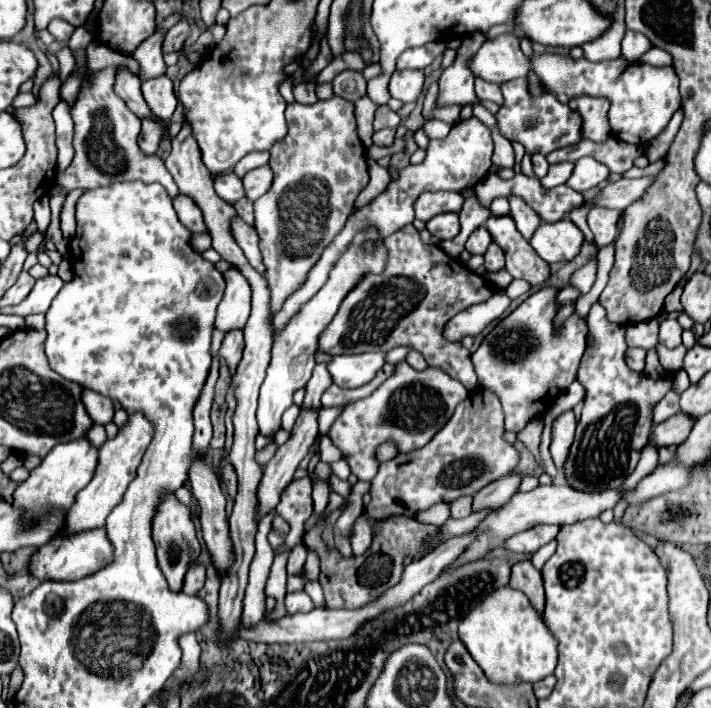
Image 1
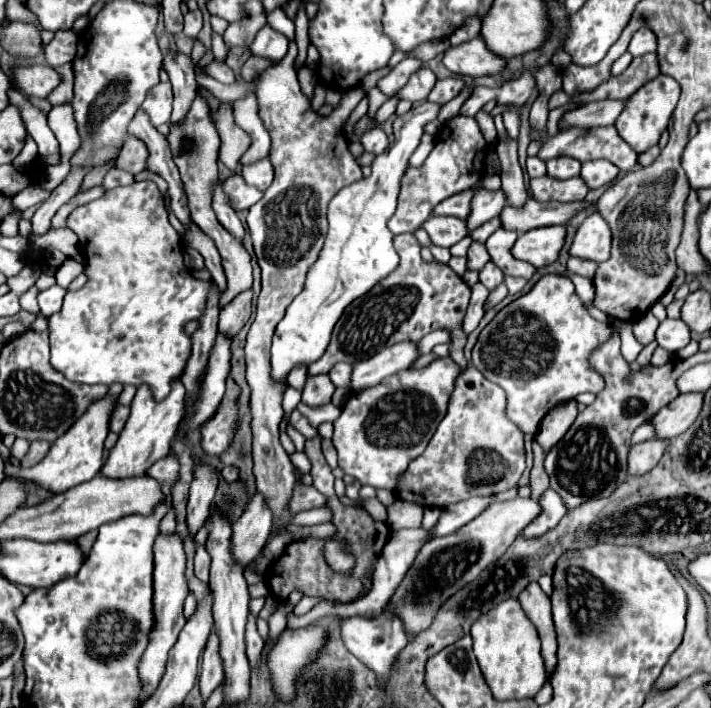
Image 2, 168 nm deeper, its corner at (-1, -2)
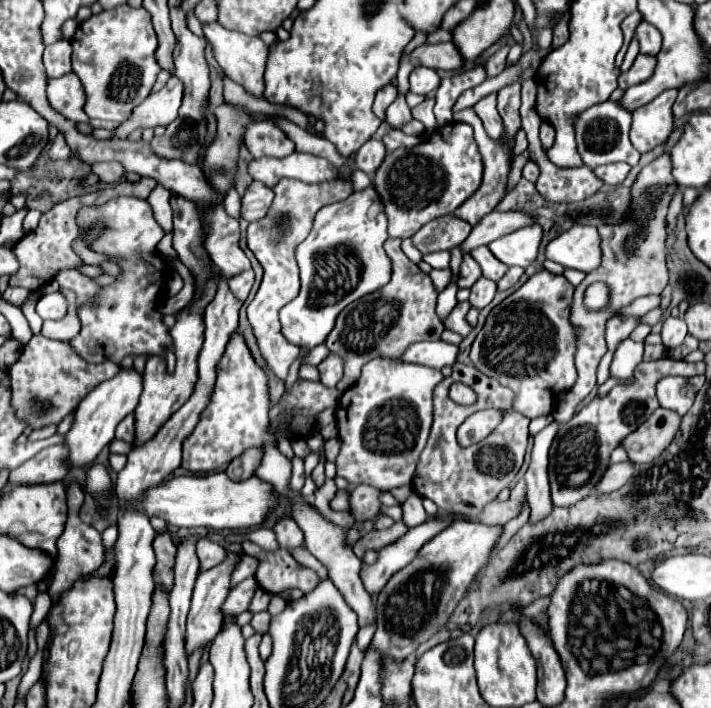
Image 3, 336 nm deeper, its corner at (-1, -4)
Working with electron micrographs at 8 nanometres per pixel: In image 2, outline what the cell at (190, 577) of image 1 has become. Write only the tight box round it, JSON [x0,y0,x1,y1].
[195,545,211,583]

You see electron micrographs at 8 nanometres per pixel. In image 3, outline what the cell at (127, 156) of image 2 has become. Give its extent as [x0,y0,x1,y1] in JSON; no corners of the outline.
[91,161,125,183]

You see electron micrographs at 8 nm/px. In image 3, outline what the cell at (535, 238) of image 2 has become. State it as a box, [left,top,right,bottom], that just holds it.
[487,225,543,269]

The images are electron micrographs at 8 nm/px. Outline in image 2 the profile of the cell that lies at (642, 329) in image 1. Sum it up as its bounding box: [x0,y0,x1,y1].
[633,313,659,345]

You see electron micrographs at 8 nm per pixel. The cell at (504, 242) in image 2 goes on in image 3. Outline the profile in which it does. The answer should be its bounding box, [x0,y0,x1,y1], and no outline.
[471,245,509,281]

